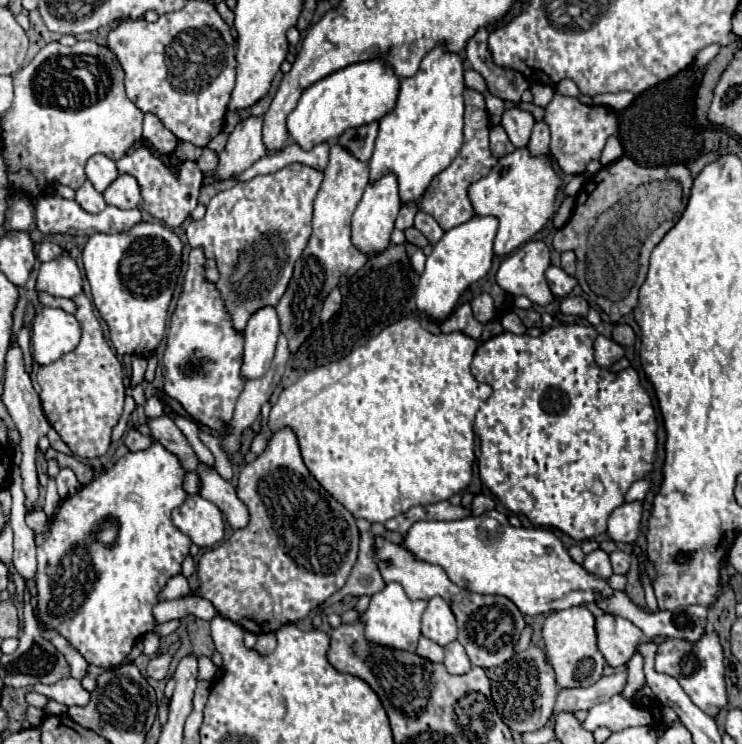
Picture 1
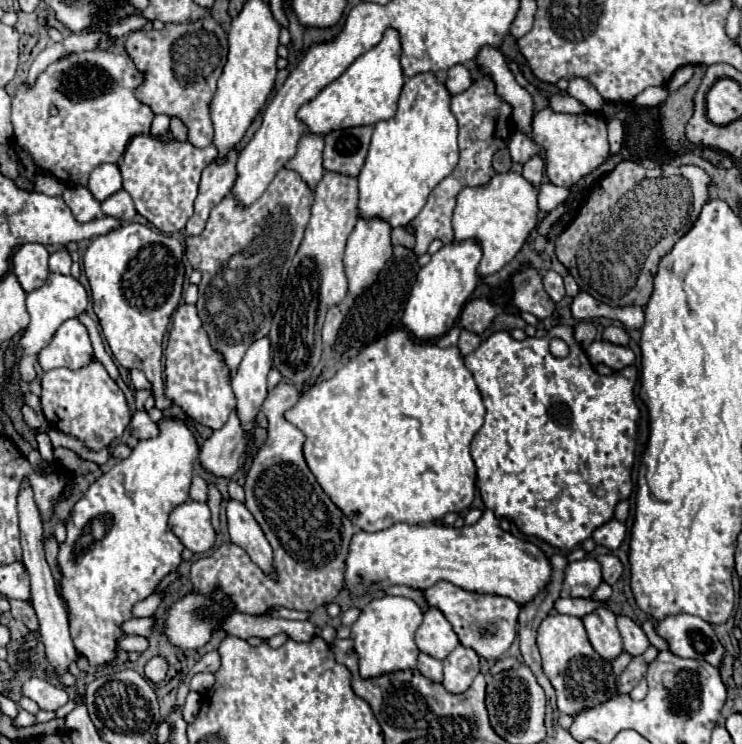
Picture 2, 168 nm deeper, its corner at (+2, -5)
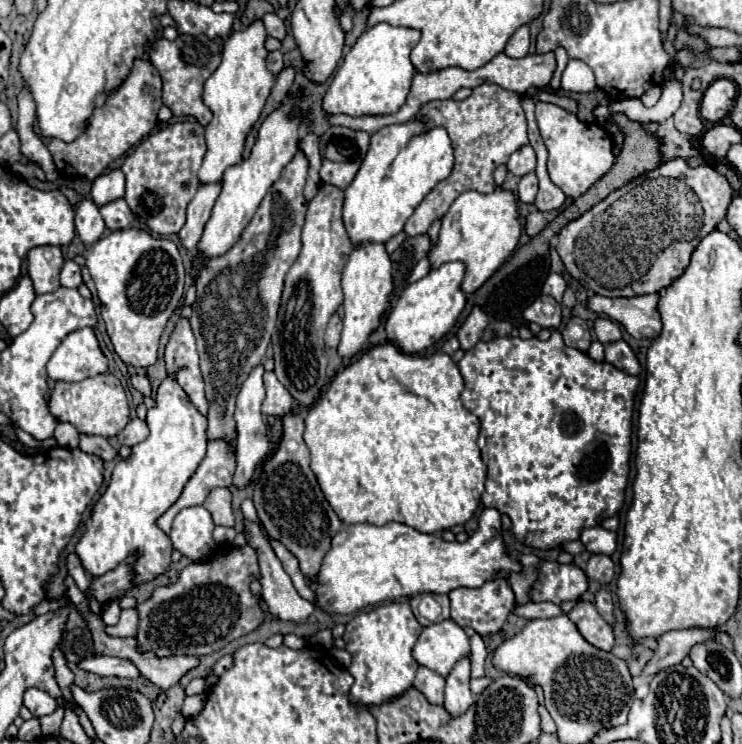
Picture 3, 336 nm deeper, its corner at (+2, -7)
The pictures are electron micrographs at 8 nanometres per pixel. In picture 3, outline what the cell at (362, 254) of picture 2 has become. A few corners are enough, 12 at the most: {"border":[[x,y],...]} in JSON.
{"border":[[383,244],[351,252],[343,270],[343,334],[353,358],[393,296]]}

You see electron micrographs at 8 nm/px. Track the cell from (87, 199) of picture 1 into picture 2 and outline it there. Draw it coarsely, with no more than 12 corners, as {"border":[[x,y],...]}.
{"border":[[67,186],[63,200],[79,222],[103,218],[99,200],[83,186]]}

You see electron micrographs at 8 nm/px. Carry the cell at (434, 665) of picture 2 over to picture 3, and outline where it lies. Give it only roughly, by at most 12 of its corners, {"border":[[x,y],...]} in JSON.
{"border":[[419,668],[413,688],[429,704],[443,704],[445,678]]}

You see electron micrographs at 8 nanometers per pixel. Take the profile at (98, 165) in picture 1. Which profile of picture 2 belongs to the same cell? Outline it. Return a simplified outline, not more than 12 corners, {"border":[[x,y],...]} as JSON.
{"border":[[101,164],[89,176],[91,194],[103,202],[121,190],[117,164]]}

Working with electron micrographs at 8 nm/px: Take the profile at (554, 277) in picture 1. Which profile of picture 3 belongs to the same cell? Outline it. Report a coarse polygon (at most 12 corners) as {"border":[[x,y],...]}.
{"border":[[549,274],[543,294],[561,302],[567,282],[561,274]]}

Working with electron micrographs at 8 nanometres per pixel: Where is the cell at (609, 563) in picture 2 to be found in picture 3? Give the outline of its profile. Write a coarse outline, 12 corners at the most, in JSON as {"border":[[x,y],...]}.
{"border":[[593,554],[585,568],[589,580],[609,584],[615,566],[609,556]]}

